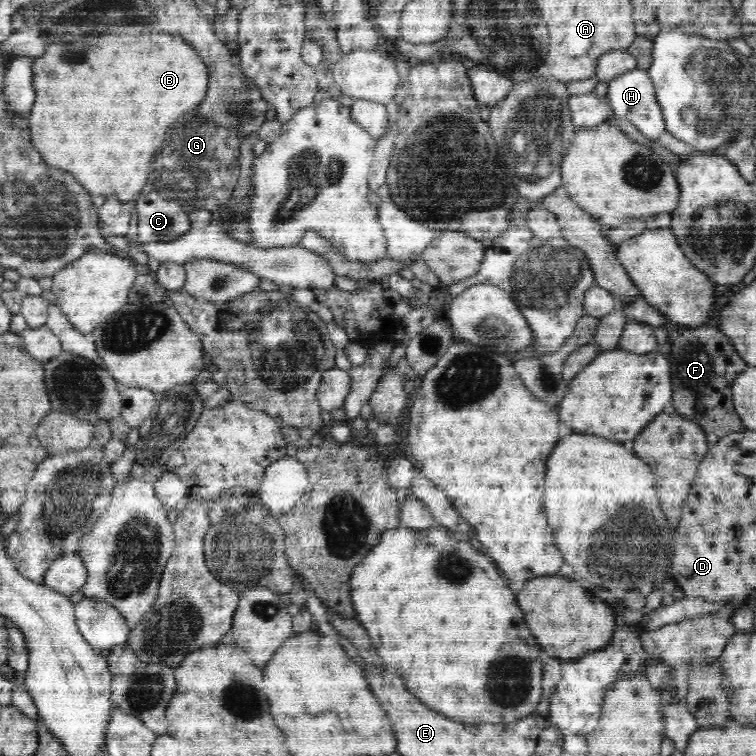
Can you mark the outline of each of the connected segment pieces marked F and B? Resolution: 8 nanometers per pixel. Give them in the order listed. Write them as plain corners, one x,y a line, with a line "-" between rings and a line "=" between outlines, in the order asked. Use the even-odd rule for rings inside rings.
712,325
682,329
673,342
669,359
674,384
673,406
680,417
700,424
704,432
716,434
718,437
744,430
743,422
734,413
730,388
734,384
735,376
749,366
734,351
733,345
724,334
=
126,24
104,32
108,34
94,38
88,34
72,44
52,42
42,56
31,59
36,100
29,116
29,129
32,144
48,164
60,164
60,168
74,173
92,196
116,196
120,202
130,204
149,180
152,152
162,146
168,128
207,95
208,69
194,45
179,33

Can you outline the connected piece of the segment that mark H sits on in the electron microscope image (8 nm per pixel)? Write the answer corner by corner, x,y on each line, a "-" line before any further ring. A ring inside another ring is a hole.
632,69
612,80
606,95
616,118
624,118
646,134
649,139
657,139
665,131
665,120
658,104
649,71

